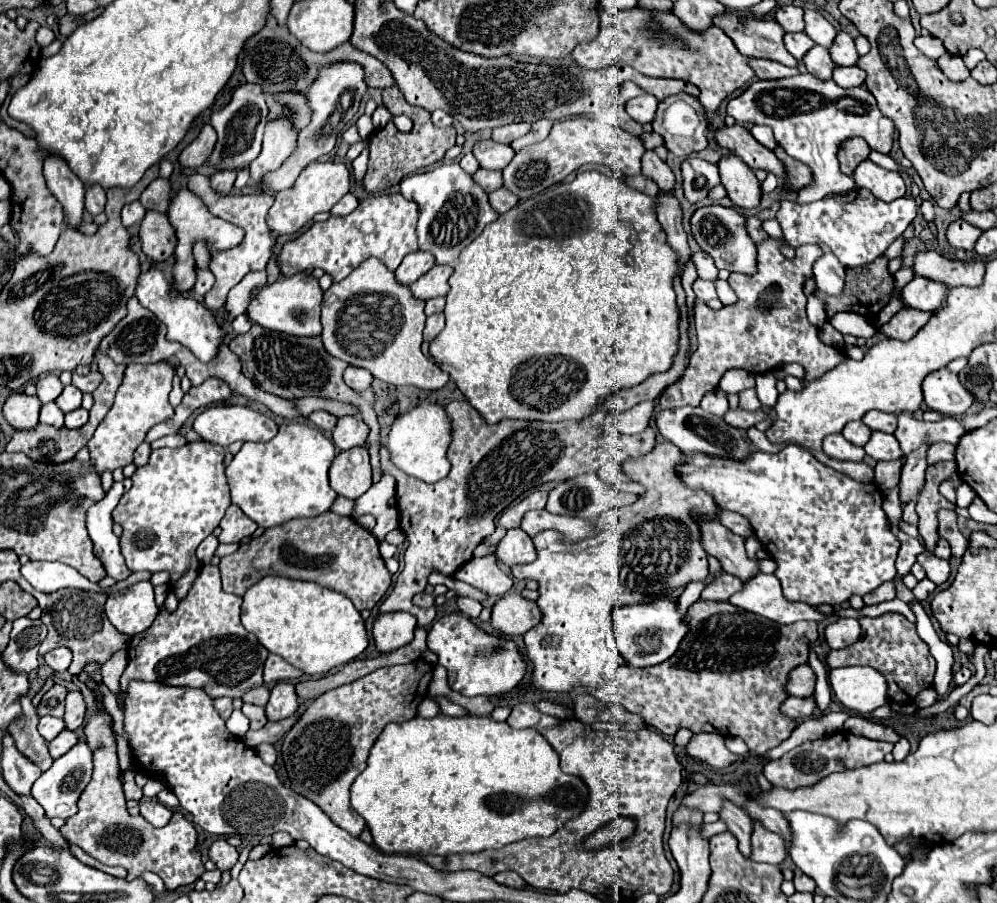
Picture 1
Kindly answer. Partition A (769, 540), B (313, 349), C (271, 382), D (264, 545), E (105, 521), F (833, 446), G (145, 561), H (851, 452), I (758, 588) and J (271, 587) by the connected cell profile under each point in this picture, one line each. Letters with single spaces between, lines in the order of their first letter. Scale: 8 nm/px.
A
B C
D
E
F H
G
I
J

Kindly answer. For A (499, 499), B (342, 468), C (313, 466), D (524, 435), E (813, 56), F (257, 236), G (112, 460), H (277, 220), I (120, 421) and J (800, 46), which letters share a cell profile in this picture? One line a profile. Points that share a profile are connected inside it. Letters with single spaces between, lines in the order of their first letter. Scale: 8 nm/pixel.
A D
B
C
E
F
G I
H
J

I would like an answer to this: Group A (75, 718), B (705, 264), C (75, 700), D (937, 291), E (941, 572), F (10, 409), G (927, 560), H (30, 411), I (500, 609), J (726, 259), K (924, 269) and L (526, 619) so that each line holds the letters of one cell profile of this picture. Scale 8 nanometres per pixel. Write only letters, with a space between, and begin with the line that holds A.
A C
B
D
E G
F H
I L
J
K

